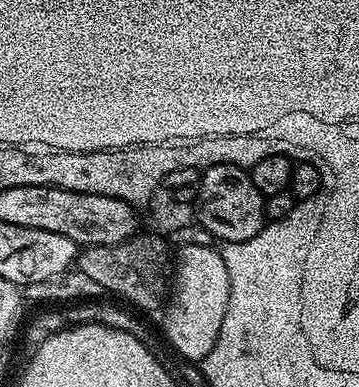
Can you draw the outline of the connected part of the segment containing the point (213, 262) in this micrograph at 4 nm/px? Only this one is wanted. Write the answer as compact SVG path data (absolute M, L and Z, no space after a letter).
M207 245L206 247L183 247L179 250L180 258L174 261L174 284L170 289L170 296L166 301L164 313L164 333L171 352L177 358L185 357L188 361L203 362L206 355L218 343L218 331L222 331L222 319L226 315L226 307L230 299L230 275L226 271L224 254L219 248Z

